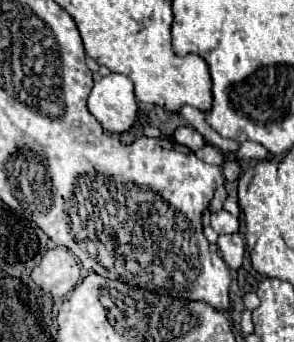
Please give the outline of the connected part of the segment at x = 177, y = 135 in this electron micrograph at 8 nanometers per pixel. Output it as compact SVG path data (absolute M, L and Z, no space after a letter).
M178 127L174 131L174 139L180 145L186 145L192 151L198 151L198 149L202 149L206 145L206 139L196 129L192 129L192 127Z

